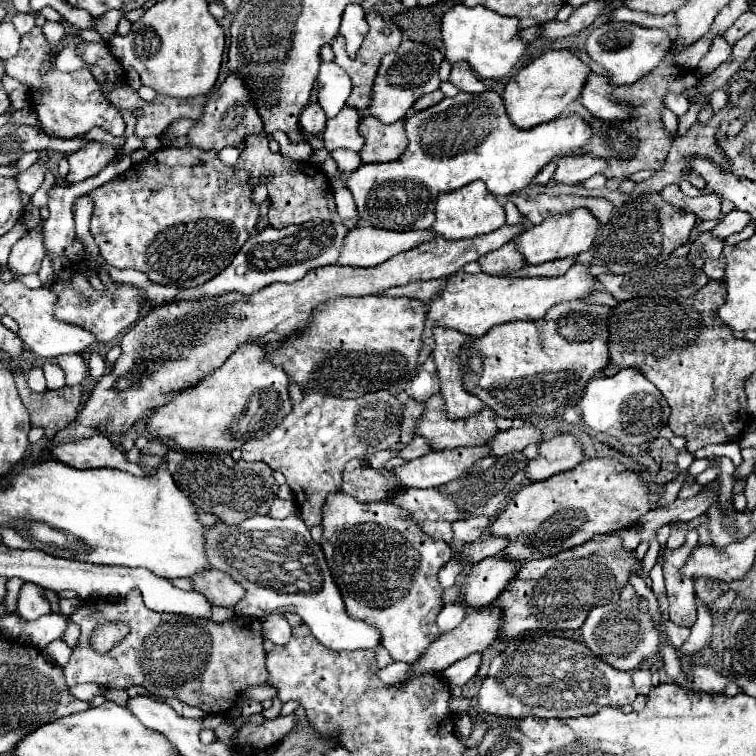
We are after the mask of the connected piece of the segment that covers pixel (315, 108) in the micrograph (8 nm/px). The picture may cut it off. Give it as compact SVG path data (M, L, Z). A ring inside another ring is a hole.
M308 104L304 108L304 112L300 114L300 128L308 134L308 136L318 136L326 126L326 114L318 104Z

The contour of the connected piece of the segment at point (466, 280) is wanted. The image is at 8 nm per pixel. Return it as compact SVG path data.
M574 264L572 270L568 270L564 276L526 278L526 280L516 280L510 276L458 272L446 278L446 286L440 292L440 298L434 298L428 304L426 320L432 322L432 326L452 328L464 332L466 336L480 338L496 324L514 322L514 320L538 320L554 304L560 304L564 300L584 298L596 288L598 282L588 274L588 266L584 264Z

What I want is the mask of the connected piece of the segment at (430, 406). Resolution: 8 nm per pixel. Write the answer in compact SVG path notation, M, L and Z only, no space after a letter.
M434 394L432 398L426 400L424 414L420 416L420 422L416 424L414 430L416 436L422 436L428 440L432 450L446 450L446 448L466 448L466 446L484 446L494 434L496 434L496 424L494 424L494 412L490 408L484 408L480 414L474 418L466 420L448 420L446 410L444 410L444 400L440 394Z

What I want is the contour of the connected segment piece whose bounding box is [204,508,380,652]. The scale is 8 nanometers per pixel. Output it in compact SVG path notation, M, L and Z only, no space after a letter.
M298 508L282 520L270 516L254 516L240 524L226 524L220 520L206 528L204 548L208 554L208 566L232 576L246 590L244 598L234 606L236 614L264 618L272 612L296 612L314 638L336 652L370 650L380 644L380 632L374 626L346 614L340 590L330 576L322 548L312 540Z

